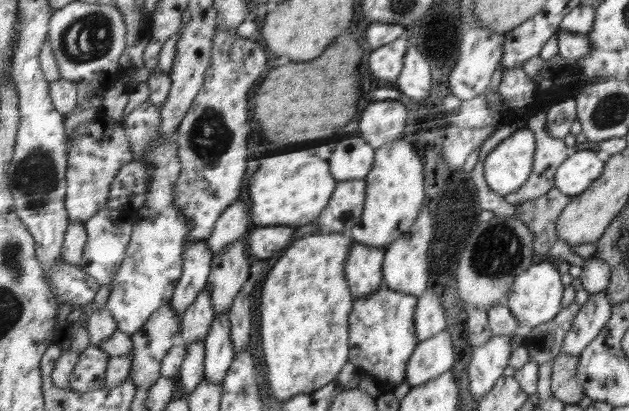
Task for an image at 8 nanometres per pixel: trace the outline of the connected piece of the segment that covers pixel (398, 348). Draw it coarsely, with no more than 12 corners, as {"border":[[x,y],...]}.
{"border":[[417,296],[355,298],[350,361],[394,390],[406,381]]}

